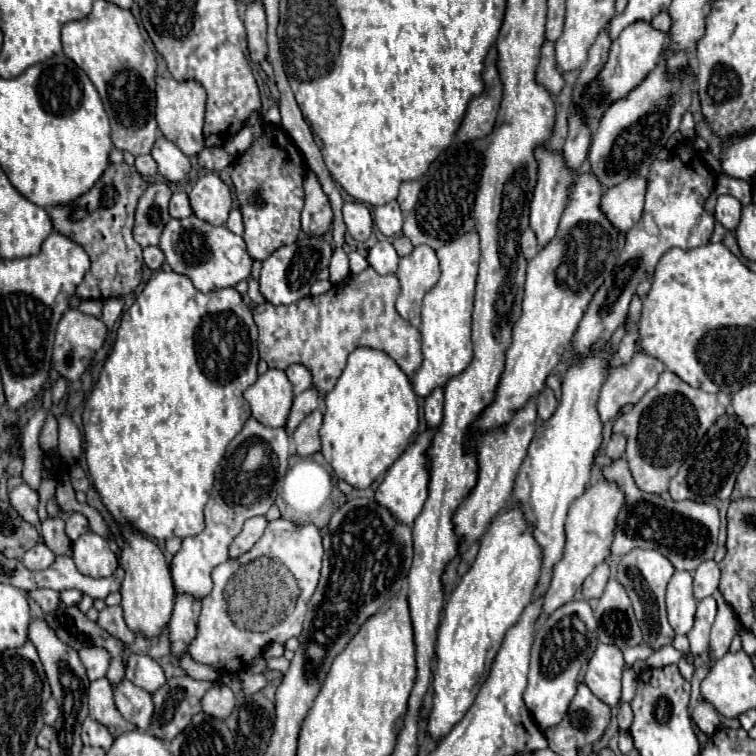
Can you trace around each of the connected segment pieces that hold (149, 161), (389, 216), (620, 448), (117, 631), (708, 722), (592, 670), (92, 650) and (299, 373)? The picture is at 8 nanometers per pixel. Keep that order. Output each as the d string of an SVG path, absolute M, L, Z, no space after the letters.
M150 154L138 156L134 166L136 166L136 170L138 170L142 176L154 176L154 174L158 172L158 166L156 166L156 162L154 162L154 158L152 158Z
M388 202L384 206L378 206L374 210L374 222L384 236L396 236L402 230L402 222L404 222L398 202Z
M614 434L614 436L610 438L610 442L606 444L606 448L604 448L604 454L606 454L608 458L612 458L612 460L618 460L618 458L624 454L624 450L626 450L626 438Z
M106 606L104 610L100 610L96 624L106 630L108 634L112 634L114 638L120 638L126 646L132 646L136 640L136 634L126 626L124 618L122 618L122 608L120 606Z
M700 700L698 706L694 708L692 720L698 726L698 730L704 732L704 734L708 734L708 736L712 736L722 726L722 720L720 720L718 712L708 702L704 702L704 700Z
M598 644L586 670L584 684L608 706L620 702L620 676L624 670L622 652L616 646Z
M88 646L88 648L82 648L78 654L88 670L90 680L98 680L98 678L106 676L110 660L112 660L112 658L108 658L108 650L100 650L98 646Z
M302 364L290 366L290 368L286 370L286 376L288 376L288 380L290 380L292 386L294 386L294 394L302 394L304 390L310 390L310 388L312 388L312 376L310 376L308 368L302 366Z

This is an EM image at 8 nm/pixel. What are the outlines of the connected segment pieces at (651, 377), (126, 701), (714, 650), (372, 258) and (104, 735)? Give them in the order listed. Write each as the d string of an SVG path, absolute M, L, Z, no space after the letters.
M644 352L634 354L630 364L612 370L600 390L596 404L600 420L606 424L618 416L622 406L636 404L652 386L656 386L662 372L664 364Z
M124 680L114 688L114 700L122 718L138 730L152 730L152 696Z
M716 592L714 594L716 602L718 602L718 616L716 616L716 622L712 626L712 634L710 634L710 650L708 650L708 658L712 662L720 660L728 648L730 648L730 642L736 634L736 618L734 618L734 612L732 608L724 602L722 594Z
M388 240L378 242L374 248L370 248L368 254L368 262L378 274L394 274L398 268L398 260L400 258Z
M86 718L82 724L82 742L88 746L100 746L100 748L108 750L108 746L112 746L114 738L104 724L100 724L92 718Z

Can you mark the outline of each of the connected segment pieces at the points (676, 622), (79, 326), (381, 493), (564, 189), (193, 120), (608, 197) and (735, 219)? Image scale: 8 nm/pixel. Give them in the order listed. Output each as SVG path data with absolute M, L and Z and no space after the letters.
M674 572L666 590L668 620L676 634L686 634L694 624L696 598L692 594L692 574Z
M66 310L60 324L58 324L58 330L56 330L56 340L54 340L54 366L58 370L58 374L66 376L68 380L78 380L84 370L90 366L92 358L96 356L96 352L104 346L108 338L108 328L106 324L96 318L96 316L88 316L88 314L82 314L78 310Z
M440 426L426 428L416 436L416 440L402 452L402 456L392 464L392 468L386 472L382 484L376 490L376 500L392 510L398 520L412 524L414 518L420 514L426 498L428 498L428 458L424 458L424 450L428 450L428 442L432 442L432 434L436 434Z
M540 146L540 150L536 150L536 162L540 162L540 166L538 166L538 180L536 180L536 188L534 188L534 198L530 202L530 228L536 232L540 246L544 246L556 234L560 216L562 216L564 206L568 202L568 182L574 182L574 178L572 178L572 174L568 174L568 170L564 170L562 150L550 150L546 146Z
M174 78L156 80L156 122L162 134L174 142L186 156L198 156L204 150L204 104L206 92L198 82L176 82Z
M632 174L632 178L626 178L620 182L620 186L606 190L600 206L620 232L628 232L632 226L636 226L636 222L640 222L646 188L648 176Z
M722 194L716 198L716 214L714 216L726 230L734 230L740 224L742 204L734 196Z

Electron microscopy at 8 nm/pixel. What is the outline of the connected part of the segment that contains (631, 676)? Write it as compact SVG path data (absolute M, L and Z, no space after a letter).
M627 667L622 676L621 700L630 703L637 689L638 675L632 667Z

